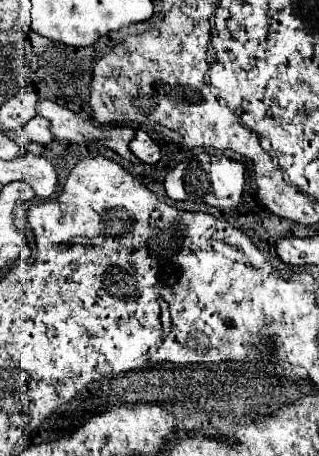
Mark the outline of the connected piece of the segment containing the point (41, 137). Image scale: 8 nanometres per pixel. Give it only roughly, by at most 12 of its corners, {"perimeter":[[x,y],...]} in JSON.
{"perimeter":[[44,117],[30,119],[22,133],[28,141],[52,141],[50,123]]}

